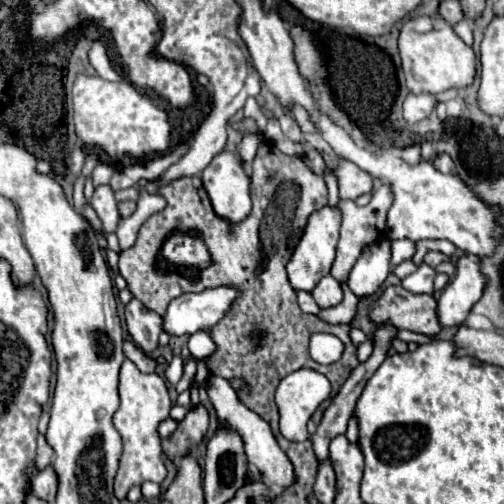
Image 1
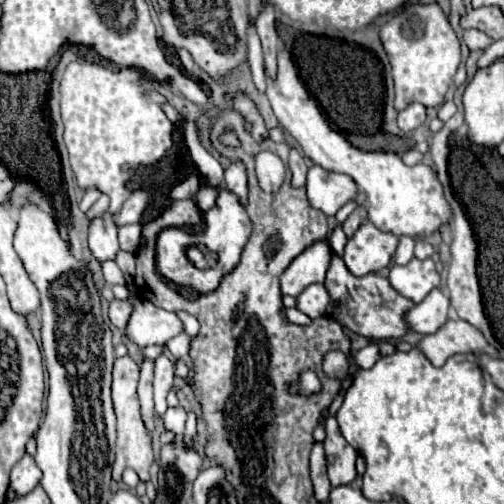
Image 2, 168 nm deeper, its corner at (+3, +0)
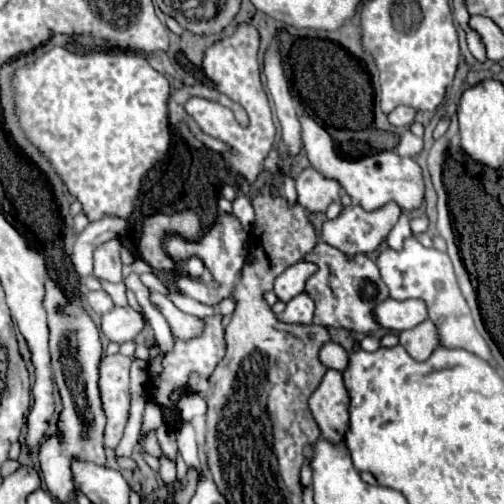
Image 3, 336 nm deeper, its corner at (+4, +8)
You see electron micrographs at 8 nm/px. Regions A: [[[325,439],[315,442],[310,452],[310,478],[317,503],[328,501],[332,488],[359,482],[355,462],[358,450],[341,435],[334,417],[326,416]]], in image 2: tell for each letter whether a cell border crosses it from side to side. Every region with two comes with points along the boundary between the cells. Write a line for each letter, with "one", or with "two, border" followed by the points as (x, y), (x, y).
A: two, border (322, 442), (326, 473), (329, 484), (332, 487)

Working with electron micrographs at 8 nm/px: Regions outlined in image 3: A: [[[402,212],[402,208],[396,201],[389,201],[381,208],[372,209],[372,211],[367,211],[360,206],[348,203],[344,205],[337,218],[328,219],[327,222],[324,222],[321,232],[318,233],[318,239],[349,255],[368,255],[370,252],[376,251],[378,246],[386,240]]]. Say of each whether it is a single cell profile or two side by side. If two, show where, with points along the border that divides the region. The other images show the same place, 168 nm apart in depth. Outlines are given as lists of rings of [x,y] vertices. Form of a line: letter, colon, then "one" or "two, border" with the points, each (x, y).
A: one

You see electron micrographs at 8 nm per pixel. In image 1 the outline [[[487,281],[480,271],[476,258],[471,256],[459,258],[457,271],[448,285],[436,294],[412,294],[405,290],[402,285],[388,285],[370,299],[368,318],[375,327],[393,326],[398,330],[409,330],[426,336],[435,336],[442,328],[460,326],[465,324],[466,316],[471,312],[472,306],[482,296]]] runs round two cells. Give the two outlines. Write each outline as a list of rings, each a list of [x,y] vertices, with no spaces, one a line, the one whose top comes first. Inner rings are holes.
[[[459,258],[457,271],[448,285],[436,296],[436,318],[442,328],[465,324],[472,306],[482,296],[487,281],[476,258]]]
[[[388,285],[370,299],[368,307],[368,318],[375,327],[393,326],[398,330],[409,330],[426,336],[435,336],[440,332],[442,326],[436,318],[436,294],[412,294],[405,290],[402,285]]]

